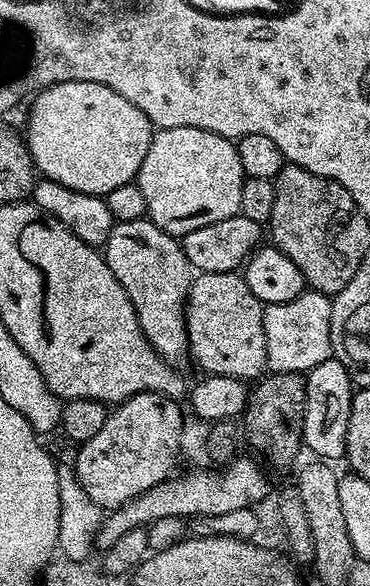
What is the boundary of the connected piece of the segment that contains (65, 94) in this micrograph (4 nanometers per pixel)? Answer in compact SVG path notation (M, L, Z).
M61 82L42 89L35 98L27 116L25 143L40 177L104 198L109 190L138 177L141 162L149 154L153 126L133 102L97 82Z

